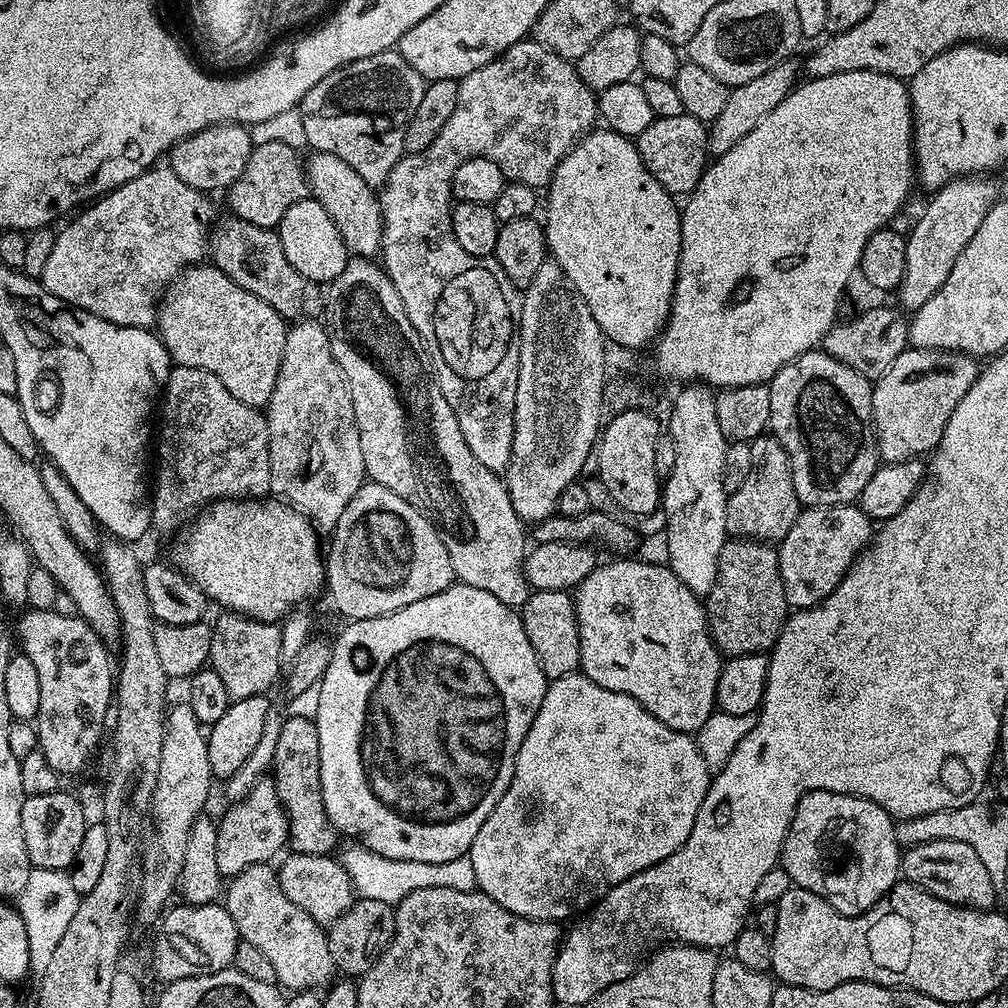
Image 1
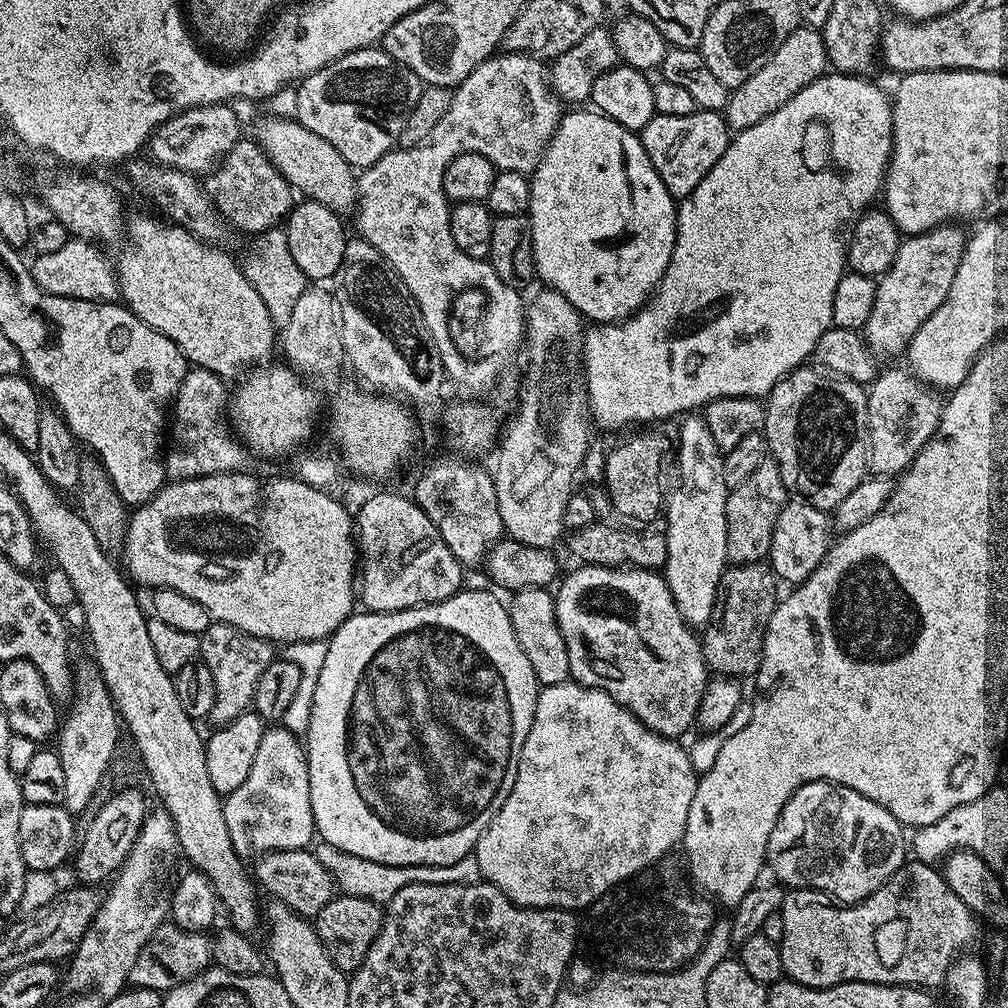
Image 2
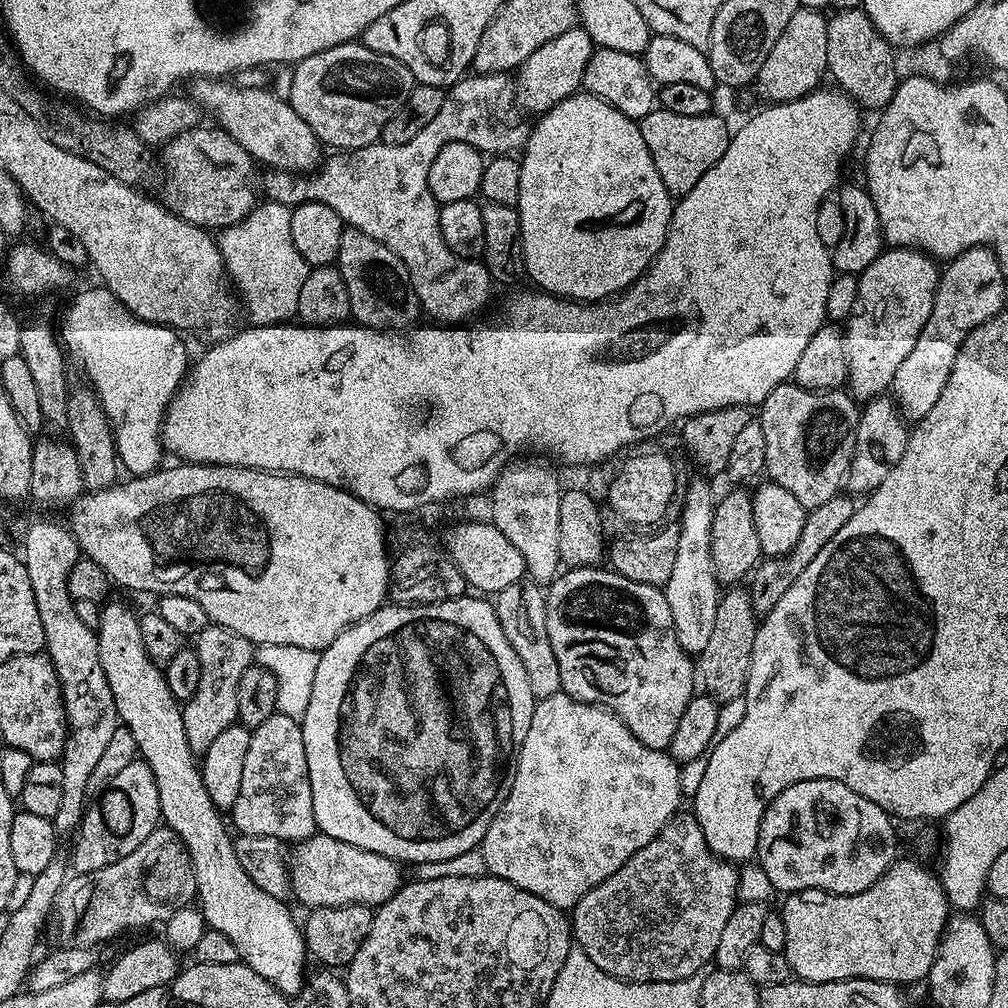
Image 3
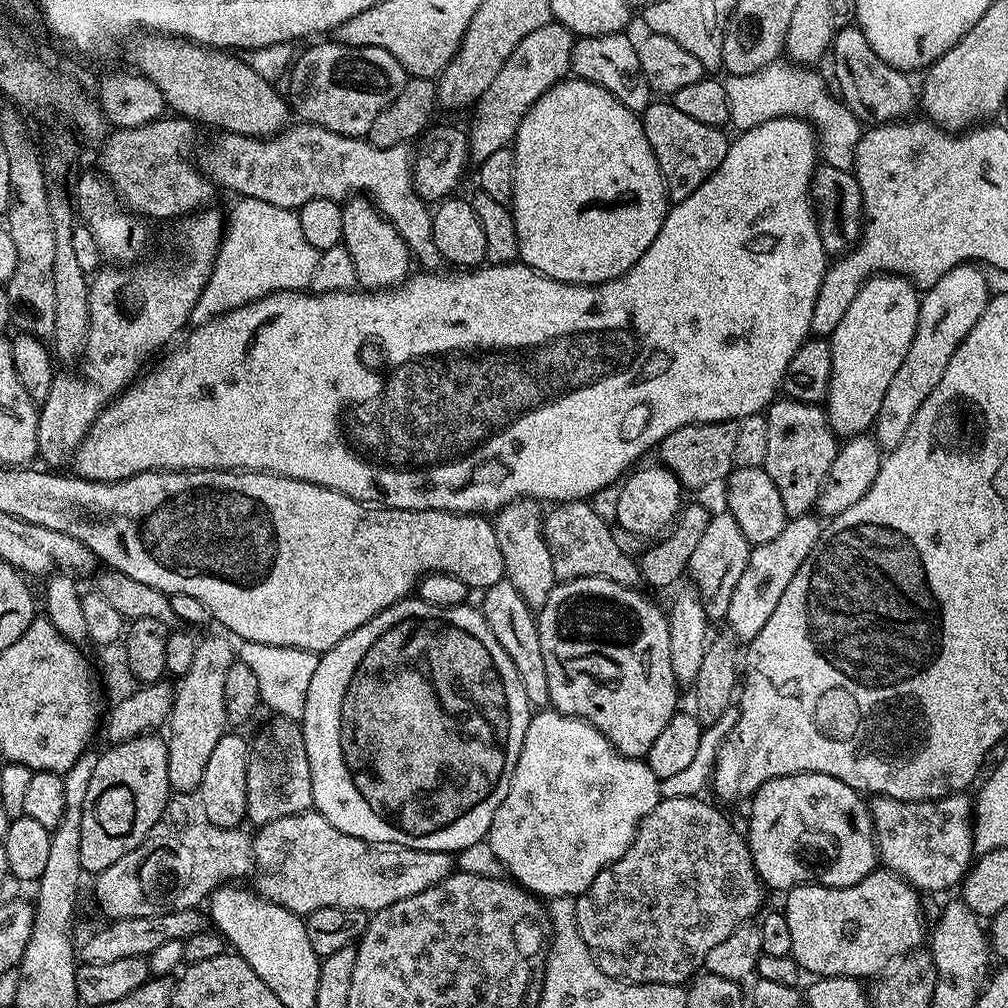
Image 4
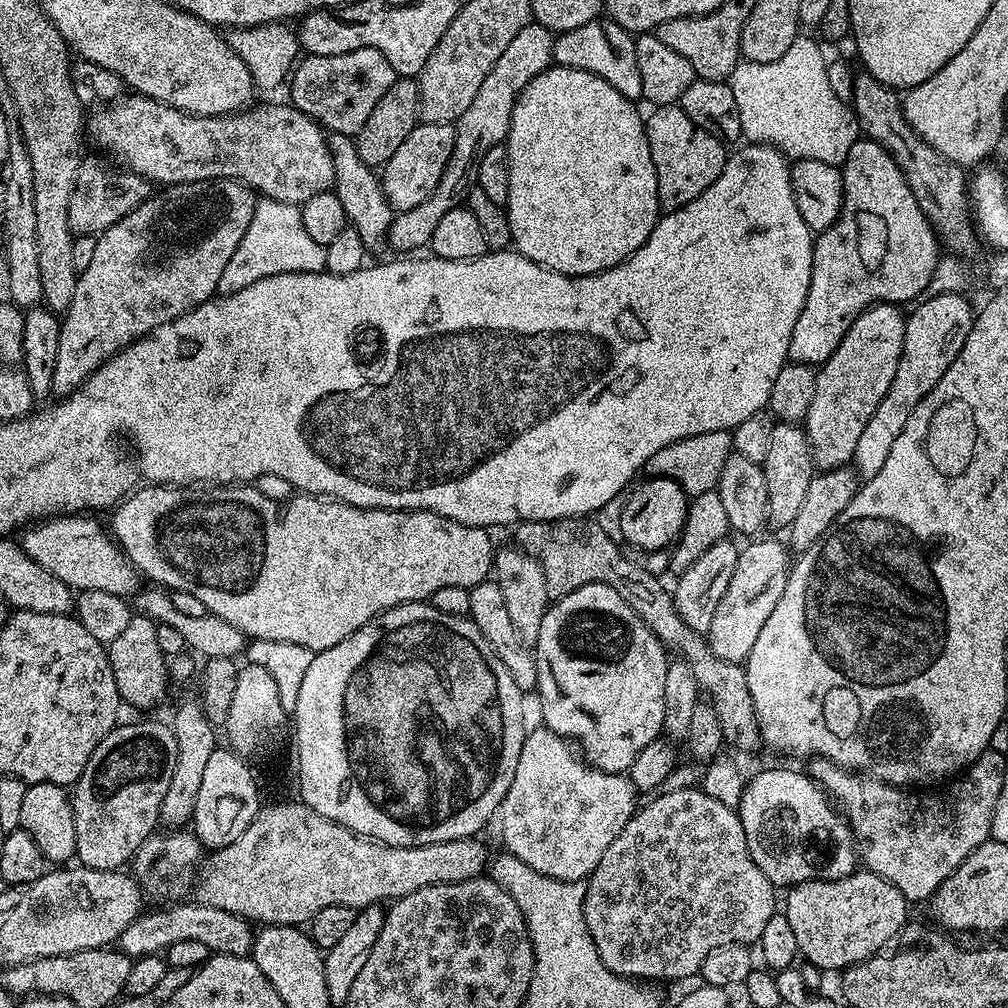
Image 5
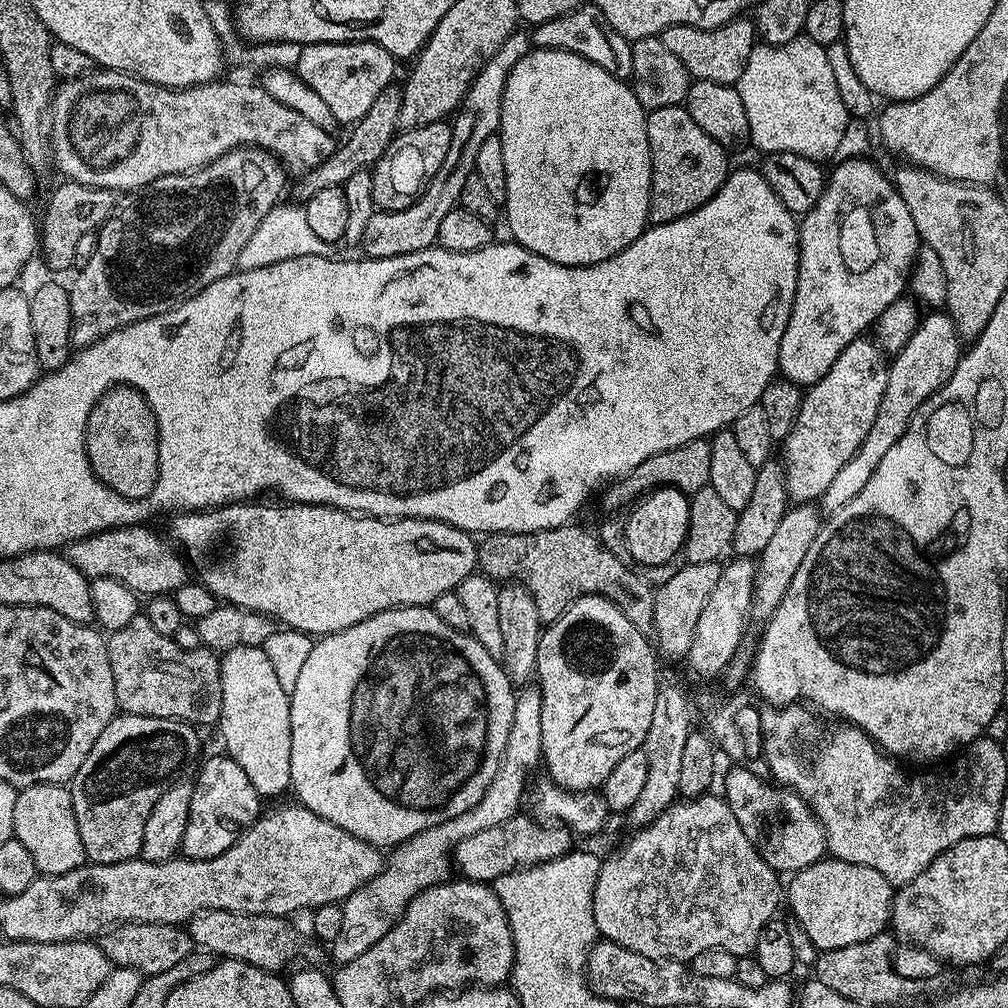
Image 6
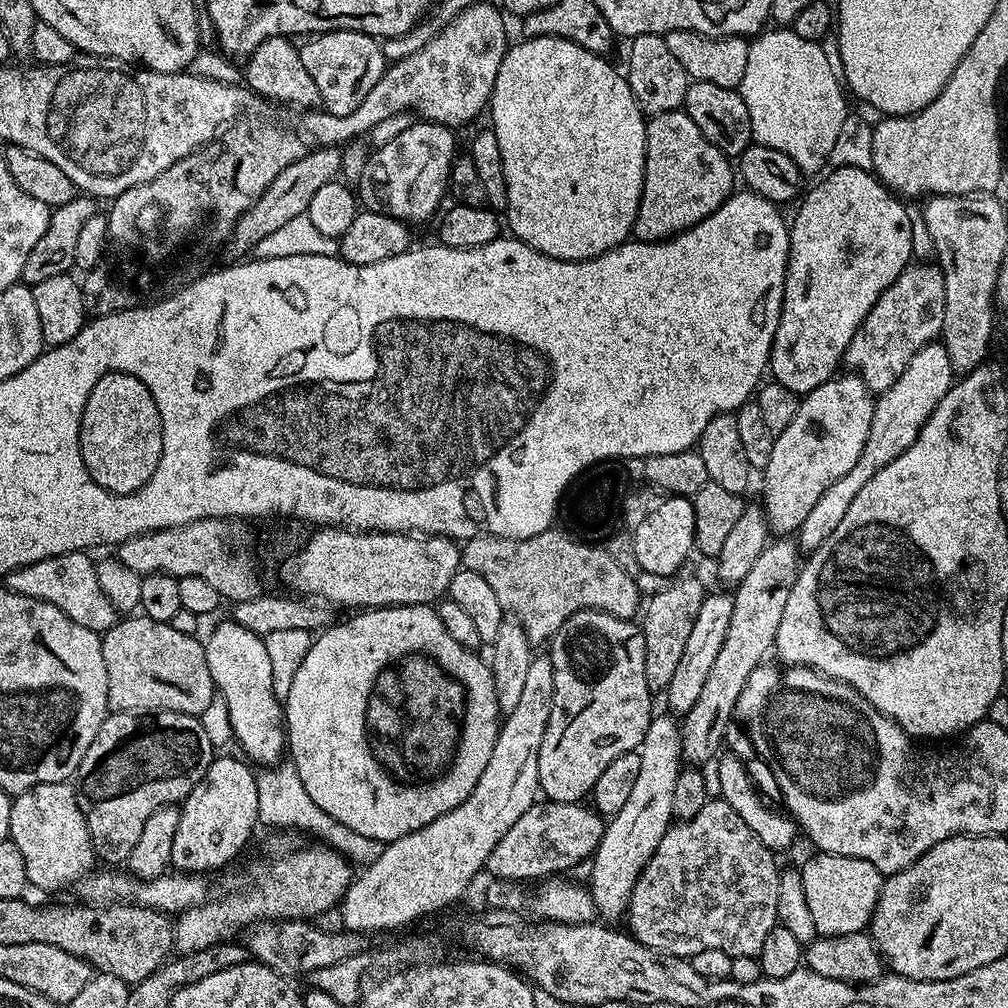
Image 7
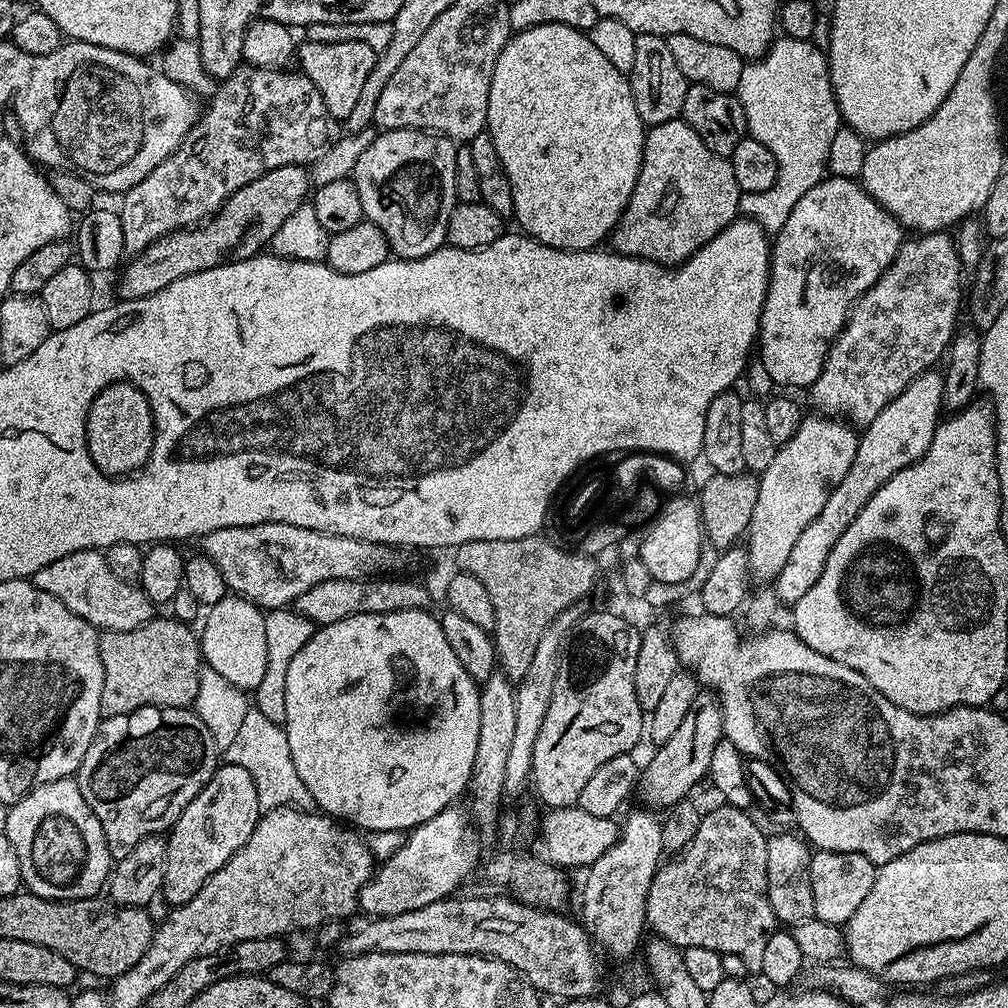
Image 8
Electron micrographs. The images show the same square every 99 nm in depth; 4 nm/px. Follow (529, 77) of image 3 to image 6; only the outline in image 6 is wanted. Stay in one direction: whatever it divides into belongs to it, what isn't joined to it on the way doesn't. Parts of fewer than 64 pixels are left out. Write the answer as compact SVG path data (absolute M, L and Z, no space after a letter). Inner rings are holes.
M517 30L498 46L498 50L480 65L468 93L460 101L460 107L451 121L450 150L446 150L446 158L442 166L438 166L438 174L428 183L428 188L414 204L406 206L406 210L382 212L376 210L366 225L362 243L363 255L370 260L394 258L402 254L414 254L418 250L426 250L436 244L438 226L450 210L460 203L462 186L466 178L473 176L476 170L478 149L486 138L497 135L500 131L500 115L502 114L502 94L506 90L508 75L514 66L530 51L530 36L527 31ZM456 120L456 121L455 121Z

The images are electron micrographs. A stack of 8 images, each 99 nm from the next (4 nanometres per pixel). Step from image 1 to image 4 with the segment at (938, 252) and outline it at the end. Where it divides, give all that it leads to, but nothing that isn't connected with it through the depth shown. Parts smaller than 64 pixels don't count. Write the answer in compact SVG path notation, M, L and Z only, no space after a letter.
M891 274L871 276L858 290L858 294L854 294L854 302L850 302L846 315L842 318L842 322L838 322L830 337L832 365L826 411L828 425L837 437L863 436L875 425L878 410L882 410L882 398L886 398L886 390L894 374L898 374L898 366L906 362L906 350L910 350L910 342L914 342L920 298L921 293L911 280L906 279L905 276Z

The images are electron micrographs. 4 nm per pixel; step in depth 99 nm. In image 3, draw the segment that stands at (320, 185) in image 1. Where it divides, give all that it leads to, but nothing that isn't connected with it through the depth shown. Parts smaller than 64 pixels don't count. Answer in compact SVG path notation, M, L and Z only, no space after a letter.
M196 78L191 81L192 92L191 99L200 105L205 113L208 112L213 116L215 123L226 134L230 134L230 138L234 138L234 142L238 142L238 146L242 146L242 150L246 150L252 156L253 161L260 160L272 170L281 172L294 172L297 174L307 173L309 170L315 169L321 163L322 145L317 140L314 130L310 130L310 126L306 126L306 122L302 122L302 118L283 95L275 96L272 92L267 92L267 87L245 88L239 83L233 82L228 78Z

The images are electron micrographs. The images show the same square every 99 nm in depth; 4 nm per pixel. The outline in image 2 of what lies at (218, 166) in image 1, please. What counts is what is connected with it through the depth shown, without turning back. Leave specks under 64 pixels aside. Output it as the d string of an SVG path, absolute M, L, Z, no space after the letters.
M227 103L200 104L197 108L177 111L156 127L146 148L151 159L166 168L173 168L193 174L211 173L212 169L224 159L224 155L241 139L240 120Z

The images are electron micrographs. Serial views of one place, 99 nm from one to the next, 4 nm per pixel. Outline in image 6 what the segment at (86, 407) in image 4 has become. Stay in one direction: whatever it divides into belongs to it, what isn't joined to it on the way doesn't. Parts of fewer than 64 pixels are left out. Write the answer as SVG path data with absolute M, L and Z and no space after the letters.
M245 146L191 172L163 176L145 188L121 195L96 232L96 249L90 254L90 262L75 273L76 281L68 288L73 345L87 348L114 330L177 308L206 286L237 271L242 248L266 214L281 203L284 176L286 170L275 156L263 148Z

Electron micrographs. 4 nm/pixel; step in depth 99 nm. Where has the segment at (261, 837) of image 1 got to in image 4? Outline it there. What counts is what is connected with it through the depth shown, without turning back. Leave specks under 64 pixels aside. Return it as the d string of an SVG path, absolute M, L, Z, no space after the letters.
M276 716L256 737L251 737L246 770L246 806L247 819L253 820L256 826L263 826L294 814L302 814L313 807L310 758L306 758L304 729L297 721L288 720L285 716Z

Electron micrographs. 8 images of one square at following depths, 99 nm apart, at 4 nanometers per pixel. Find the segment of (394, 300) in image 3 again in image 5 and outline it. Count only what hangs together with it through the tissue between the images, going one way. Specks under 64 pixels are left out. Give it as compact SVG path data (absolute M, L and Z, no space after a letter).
M329 131L327 138L329 153L334 158L334 178L336 179L334 191L338 202L342 202L342 210L346 210L349 225L356 228L365 245L373 246L380 243L383 245L387 241L394 213L384 196L381 177L370 165L362 162L353 137Z

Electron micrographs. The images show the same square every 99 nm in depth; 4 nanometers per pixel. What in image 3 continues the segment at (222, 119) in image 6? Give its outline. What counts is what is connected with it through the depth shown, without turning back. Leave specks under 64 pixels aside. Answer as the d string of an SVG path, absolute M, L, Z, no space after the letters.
M502 72L465 75L447 89L442 110L438 110L438 115L419 132L418 138L410 138L410 142L402 146L390 146L377 142L365 148L337 151L329 160L327 157L323 161L319 170L311 174L279 170L265 171L264 188L268 191L267 199L289 206L319 200L321 204L330 206L339 214L347 227L357 228L364 234L370 234L372 238L382 242L382 246L398 254L398 258L410 274L410 282L414 286L414 294L418 298L421 309L427 315L429 312L436 319L433 321L444 326L463 325L471 321L468 320L471 316L478 315L487 306L488 299L492 296L494 281L480 260L462 258L454 254L450 246L446 246L446 238L442 238L440 225L440 205L436 203L434 194L430 194L430 166L434 162L434 157L438 155L438 150L442 150L442 146L450 142L466 142L477 148L481 154L492 156L519 153L528 140L530 128L527 123L524 125L516 117L515 111L517 112L514 107L514 80L511 75Z

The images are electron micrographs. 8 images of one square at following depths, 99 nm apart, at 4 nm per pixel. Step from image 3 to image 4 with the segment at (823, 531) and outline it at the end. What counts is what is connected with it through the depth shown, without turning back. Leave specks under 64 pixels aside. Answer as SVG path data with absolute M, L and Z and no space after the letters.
M819 515L793 516L787 526L774 542L766 542L753 547L750 558L746 562L746 570L742 570L742 578L738 578L738 586L734 586L734 595L730 598L730 610L726 617L731 635L740 642L751 642L756 635L770 622L770 614L778 602L782 602L782 594L786 594L786 586L798 574L802 562L816 549L822 539L822 520Z

